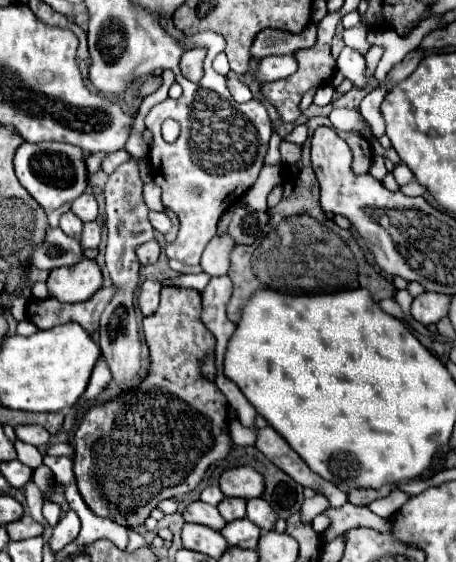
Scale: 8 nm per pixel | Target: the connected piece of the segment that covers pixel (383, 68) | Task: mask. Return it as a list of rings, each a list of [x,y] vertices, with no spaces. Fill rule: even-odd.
[[[432,16],[428,20],[424,20],[418,28],[412,30],[412,34],[408,38],[400,38],[394,30],[380,30],[380,28],[374,28],[370,34],[368,34],[368,42],[370,44],[378,44],[378,46],[384,46],[383,56],[378,63],[374,72],[378,85],[385,84],[387,82],[387,75],[392,69],[392,66],[396,66],[410,50],[418,48],[418,44],[422,42],[422,38],[434,30],[434,22],[438,22],[440,16]]]

